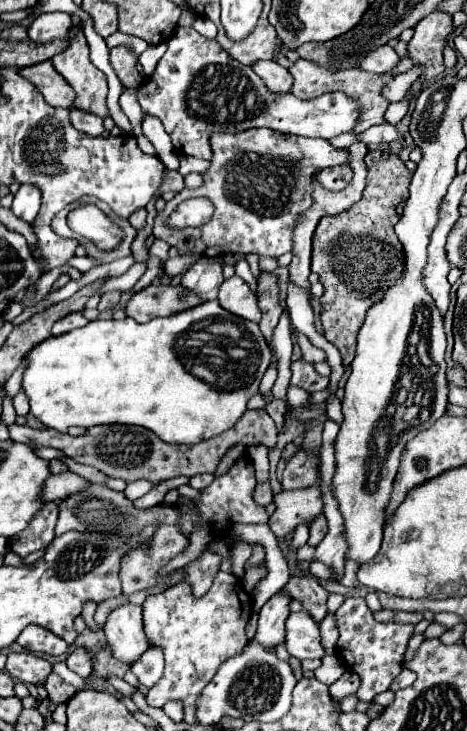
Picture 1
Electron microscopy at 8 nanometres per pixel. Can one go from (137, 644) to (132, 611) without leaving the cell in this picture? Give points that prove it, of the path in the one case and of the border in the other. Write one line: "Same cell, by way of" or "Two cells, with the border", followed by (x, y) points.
Same cell, by way of (131, 626)

